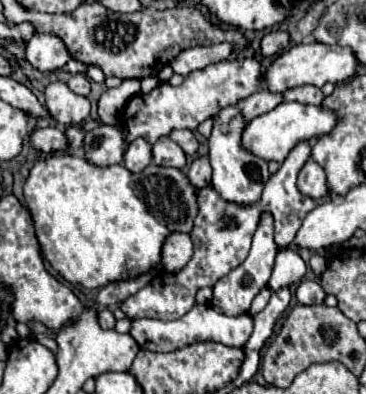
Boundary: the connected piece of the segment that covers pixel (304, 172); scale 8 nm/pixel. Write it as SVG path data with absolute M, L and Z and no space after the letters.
M308 160L306 166L300 170L298 190L302 190L302 194L306 194L312 200L318 200L320 196L328 194L326 174L324 174L322 166L318 166L314 160Z

